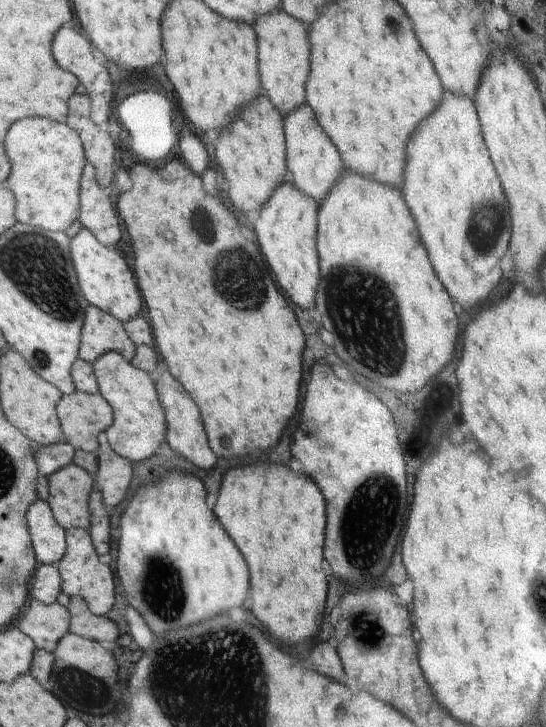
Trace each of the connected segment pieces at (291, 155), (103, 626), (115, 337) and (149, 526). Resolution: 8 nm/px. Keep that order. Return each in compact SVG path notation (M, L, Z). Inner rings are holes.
M304 102L302 108L289 112L285 118L286 144L288 145L288 165L291 180L303 193L319 202L332 190L344 172L344 161L332 140L324 134L324 129L316 122L315 112Z
M84 597L71 598L70 609L73 613L72 633L98 642L120 640L118 624L108 616L98 616Z
M91 305L83 330L81 357L94 365L112 351L121 353L131 363L137 358L137 344L125 322L111 312Z
M180 471L162 480L162 484L149 482L137 490L121 517L117 547L117 571L128 594L126 605L136 607L158 636L230 612L248 596L248 566L224 524L208 506L206 484L191 472Z

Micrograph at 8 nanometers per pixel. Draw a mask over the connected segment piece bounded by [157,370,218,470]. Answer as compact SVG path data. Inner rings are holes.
M170 370L164 372L162 380L157 384L162 399L162 404L166 409L169 417L169 431L167 441L169 442L173 452L178 452L180 456L193 462L204 470L216 468L218 464L218 456L210 446L210 438L208 438L208 430L200 412L198 402L192 398L192 394L182 386L182 382L178 378L174 378L174 374Z

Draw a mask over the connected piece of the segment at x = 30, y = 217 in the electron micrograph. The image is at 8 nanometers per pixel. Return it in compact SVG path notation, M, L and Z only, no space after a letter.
M26 118L14 124L6 148L14 160L14 174L7 184L17 196L18 220L49 231L67 232L82 212L82 174L88 158L80 133L50 118Z

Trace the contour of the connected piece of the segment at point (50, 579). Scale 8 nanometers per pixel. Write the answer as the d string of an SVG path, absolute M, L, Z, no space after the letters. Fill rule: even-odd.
M40 563L31 594L47 605L53 605L58 602L58 596L64 591L64 583L63 574L57 565Z

